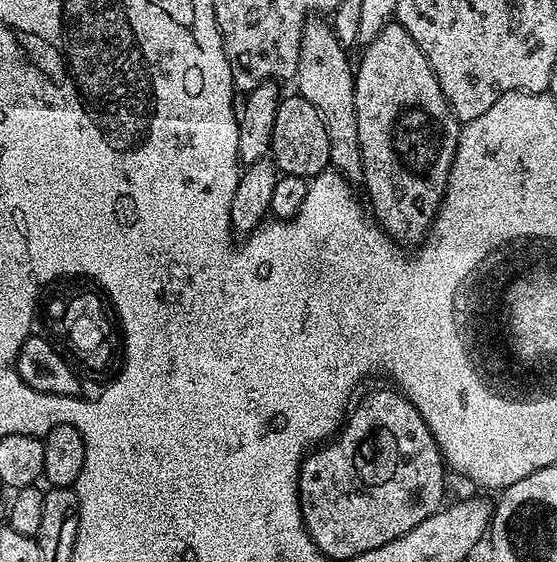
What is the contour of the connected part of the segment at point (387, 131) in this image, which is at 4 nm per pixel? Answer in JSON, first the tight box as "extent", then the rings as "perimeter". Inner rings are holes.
{"extent":[354,20,460,244],"perimeter":[[[391,20],[387,22],[386,27],[379,32],[371,42],[365,43],[364,49],[366,50],[362,54],[362,59],[357,59],[356,62],[356,73],[354,76],[354,91],[356,92],[356,124],[358,125],[358,138],[360,140],[360,152],[362,153],[362,182],[364,187],[370,192],[371,198],[374,200],[376,206],[375,215],[381,220],[383,227],[391,234],[395,239],[403,240],[404,238],[408,242],[414,242],[413,244],[421,243],[422,239],[426,237],[431,226],[434,225],[434,218],[438,215],[438,210],[442,206],[442,200],[446,196],[446,185],[448,184],[448,176],[450,175],[450,169],[454,163],[454,157],[456,156],[456,148],[458,147],[458,135],[460,133],[460,123],[457,116],[452,112],[452,108],[448,104],[448,100],[444,96],[444,92],[440,88],[438,78],[434,74],[434,69],[428,64],[428,60],[424,56],[424,52],[420,52],[420,48],[416,44],[416,40],[412,40],[412,36],[408,36],[408,32],[402,27],[397,20]]]}

